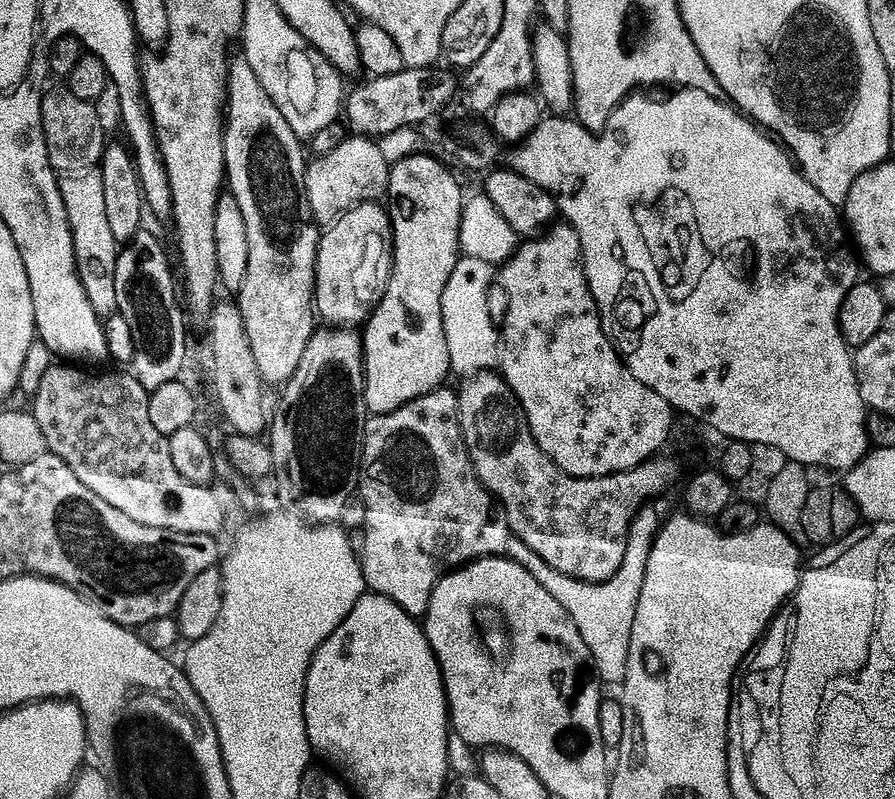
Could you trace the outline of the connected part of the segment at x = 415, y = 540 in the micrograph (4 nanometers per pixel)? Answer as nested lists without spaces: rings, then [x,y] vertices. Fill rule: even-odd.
[[[448,386],[438,388],[430,395],[418,398],[414,402],[410,402],[406,406],[402,406],[398,410],[394,410],[393,412],[386,414],[385,416],[372,416],[371,419],[367,421],[367,424],[364,428],[363,451],[362,453],[360,453],[358,492],[364,501],[364,505],[366,506],[366,526],[362,529],[365,534],[365,546],[362,553],[362,563],[364,569],[364,583],[369,593],[379,593],[381,590],[390,590],[386,588],[404,587],[408,592],[420,592],[423,590],[423,588],[425,588],[425,590],[436,588],[438,586],[438,582],[443,578],[443,576],[448,575],[449,572],[463,565],[470,564],[474,560],[488,560],[492,556],[504,556],[505,553],[507,553],[510,542],[512,541],[512,539],[514,539],[512,531],[510,531],[508,528],[508,520],[507,518],[505,518],[499,503],[497,503],[497,501],[494,499],[492,493],[484,487],[484,484],[480,481],[480,479],[476,477],[476,471],[474,470],[474,466],[472,465],[472,460],[468,456],[468,449],[464,446],[464,437],[460,430],[460,417],[456,415],[457,393],[453,391],[453,389],[451,392],[450,388],[451,387]]]

